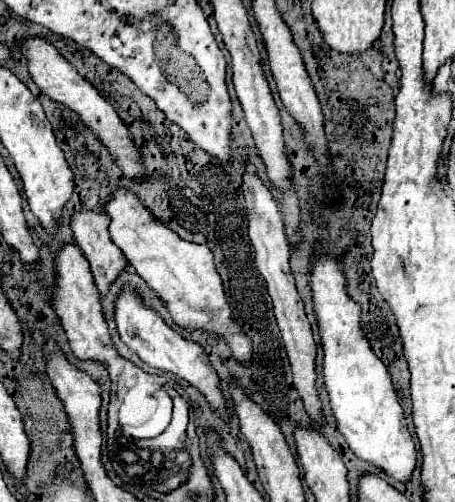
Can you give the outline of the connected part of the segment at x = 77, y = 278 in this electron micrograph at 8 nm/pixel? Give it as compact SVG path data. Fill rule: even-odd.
M66 245L58 253L56 273L58 273L58 281L56 281L56 291L52 291L52 307L62 321L62 327L68 335L72 353L78 359L90 359L90 361L96 361L96 363L104 363L104 367L108 369L108 375L110 375L110 381L112 381L108 425L118 425L118 405L116 405L118 397L122 397L122 393L126 393L128 385L134 385L134 381L138 381L142 369L138 369L128 359L120 357L118 351L114 349L110 333L108 333L108 325L106 325L106 319L104 319L104 313L102 313L100 293L94 285L88 261L82 255L82 251L78 249L78 245Z

